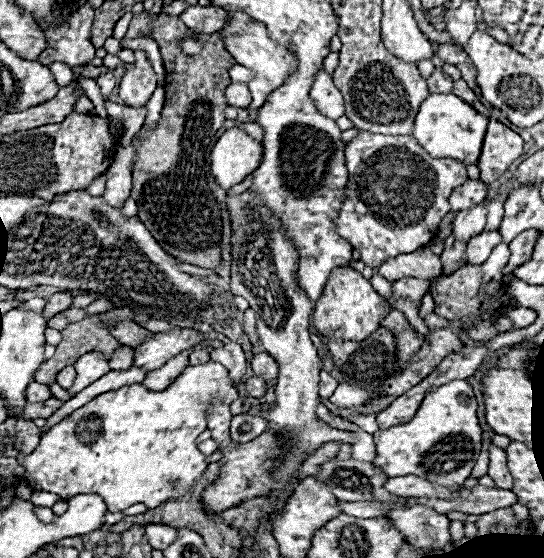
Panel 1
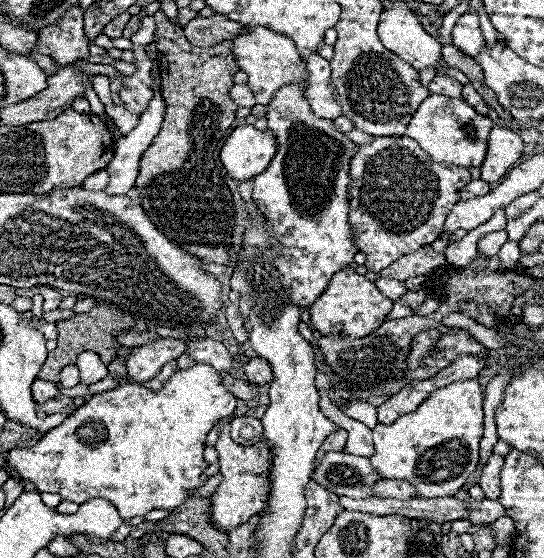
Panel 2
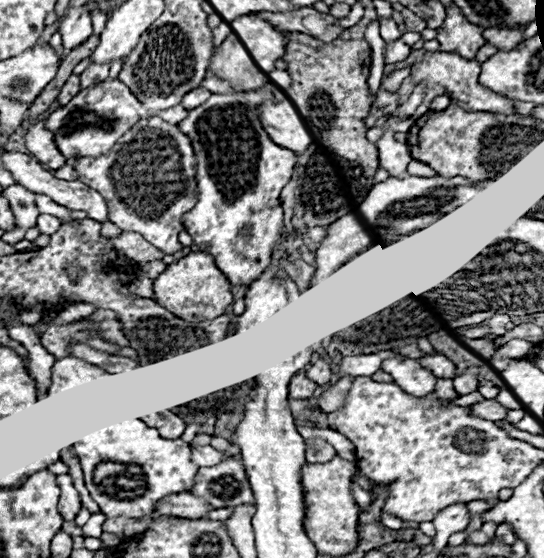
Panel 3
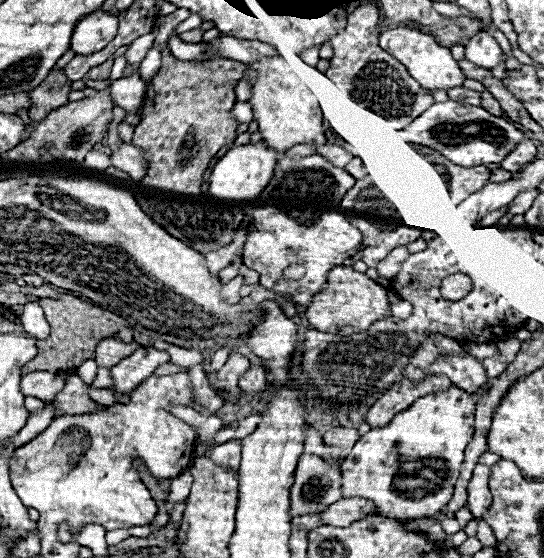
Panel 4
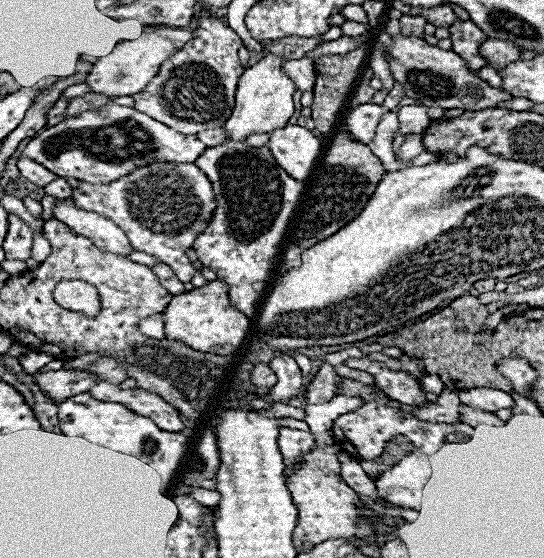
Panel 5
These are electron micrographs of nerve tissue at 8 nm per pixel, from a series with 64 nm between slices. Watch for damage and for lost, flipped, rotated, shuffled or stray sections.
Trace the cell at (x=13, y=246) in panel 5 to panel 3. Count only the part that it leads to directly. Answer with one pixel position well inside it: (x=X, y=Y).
(x=22, y=201)

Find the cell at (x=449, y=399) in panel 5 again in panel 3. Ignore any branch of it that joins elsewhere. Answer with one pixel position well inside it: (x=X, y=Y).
(x=489, y=409)

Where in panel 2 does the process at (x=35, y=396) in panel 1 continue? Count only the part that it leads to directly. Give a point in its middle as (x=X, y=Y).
(x=41, y=390)

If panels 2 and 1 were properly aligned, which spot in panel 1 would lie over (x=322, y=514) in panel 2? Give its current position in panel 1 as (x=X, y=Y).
(x=313, y=515)

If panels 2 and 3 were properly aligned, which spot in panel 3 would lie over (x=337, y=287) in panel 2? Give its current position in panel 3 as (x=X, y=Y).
(x=209, y=266)

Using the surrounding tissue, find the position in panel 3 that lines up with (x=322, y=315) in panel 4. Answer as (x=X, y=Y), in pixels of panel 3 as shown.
(x=215, y=303)

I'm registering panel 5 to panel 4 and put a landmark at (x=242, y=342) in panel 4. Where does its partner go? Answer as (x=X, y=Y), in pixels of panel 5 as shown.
(x=277, y=340)

